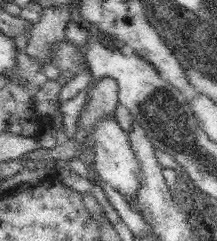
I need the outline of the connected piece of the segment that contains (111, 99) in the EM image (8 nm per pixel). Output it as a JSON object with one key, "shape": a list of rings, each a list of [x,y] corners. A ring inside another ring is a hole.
{"shape":[[[105,75],[97,82],[98,84],[92,93],[90,103],[81,120],[86,125],[88,133],[90,131],[88,126],[93,121],[97,121],[105,113],[114,113],[115,107],[118,105],[117,80],[109,75]]]}

